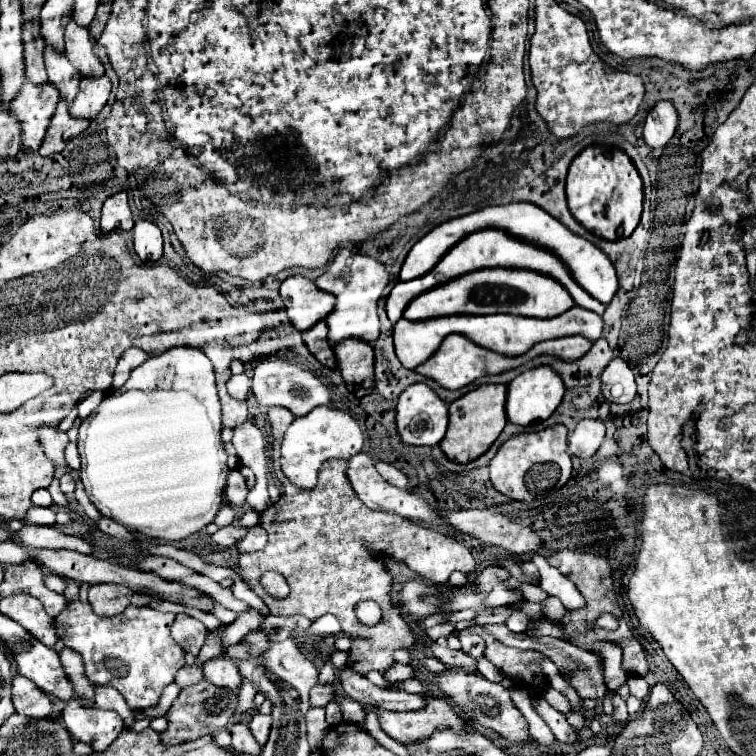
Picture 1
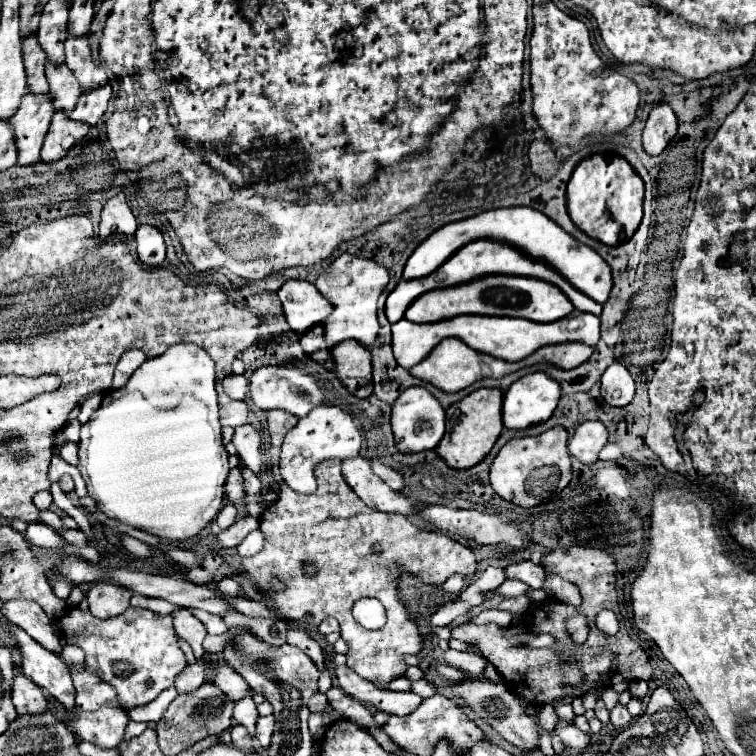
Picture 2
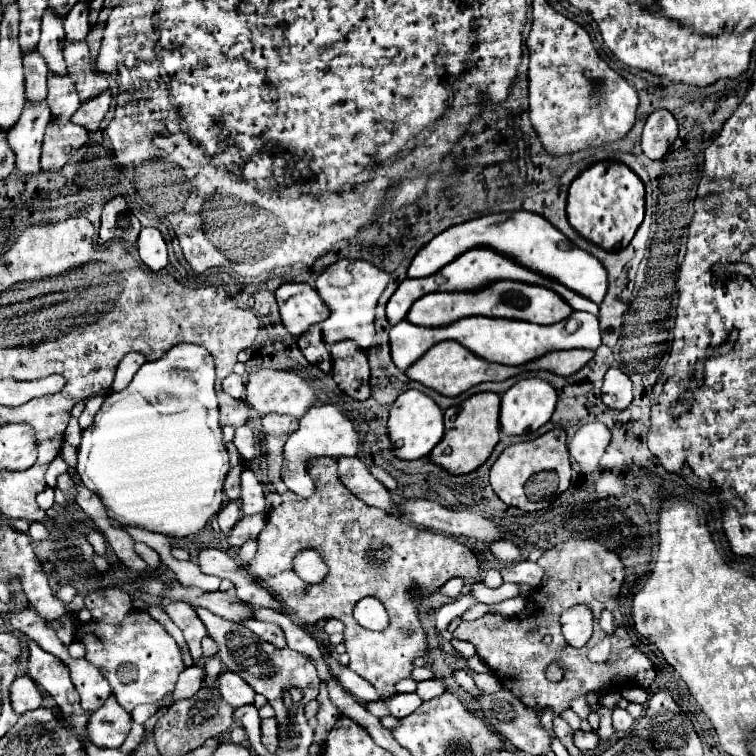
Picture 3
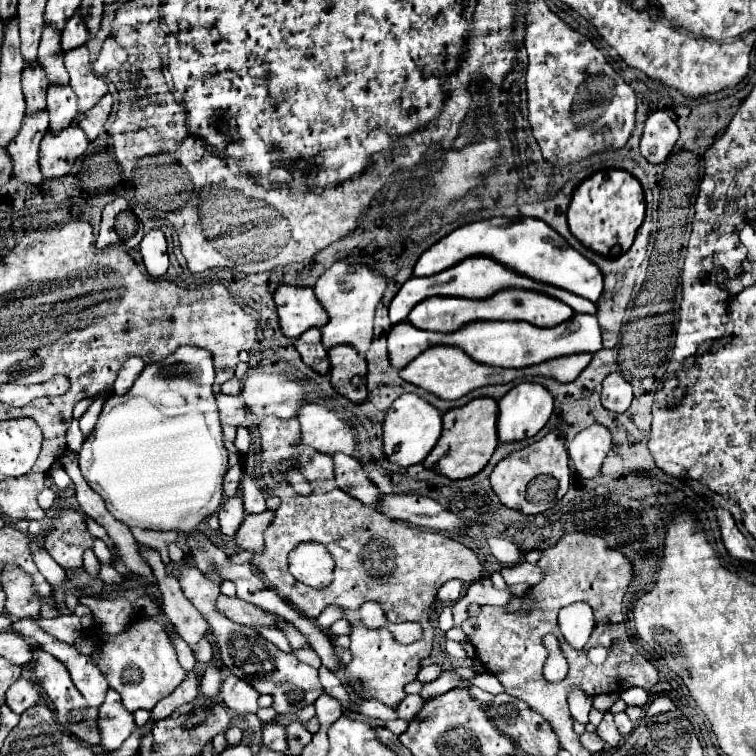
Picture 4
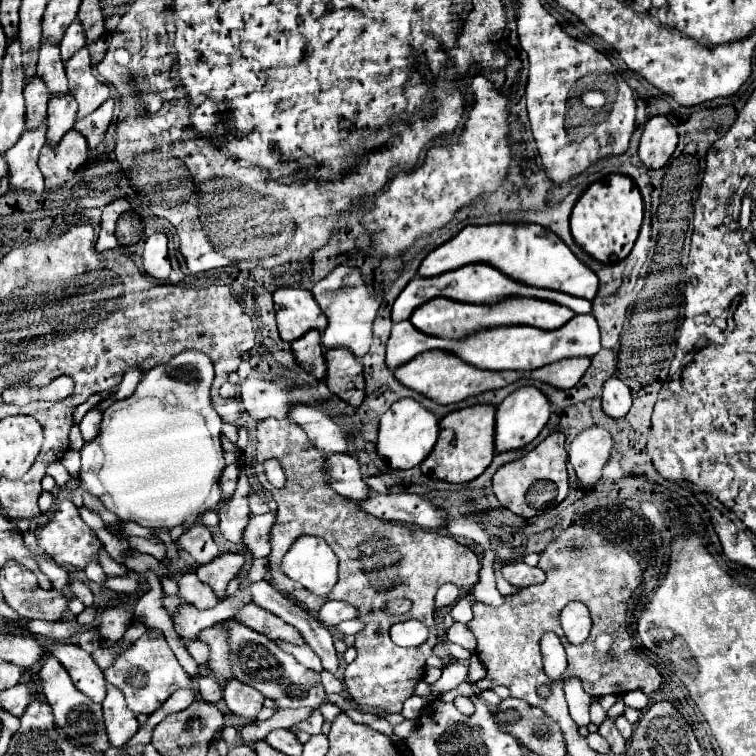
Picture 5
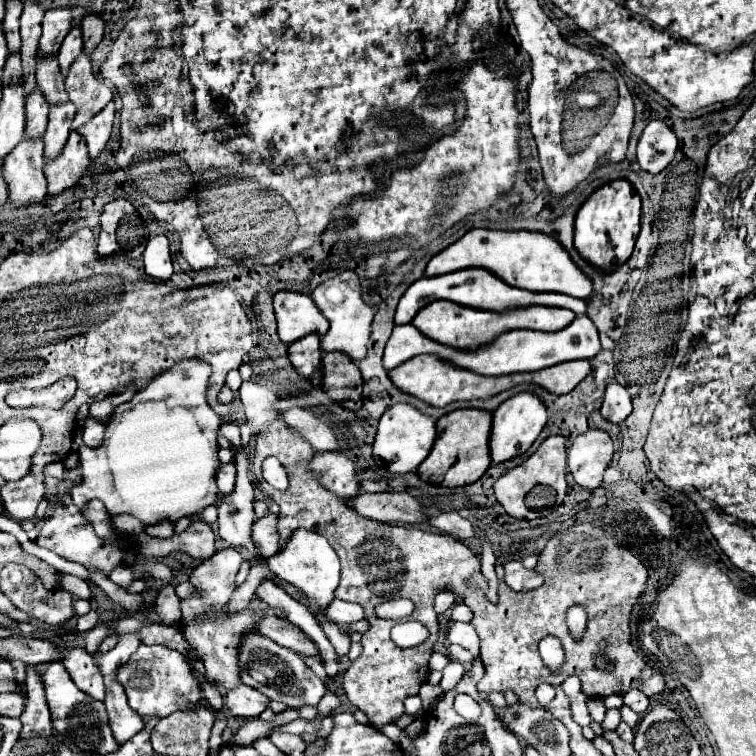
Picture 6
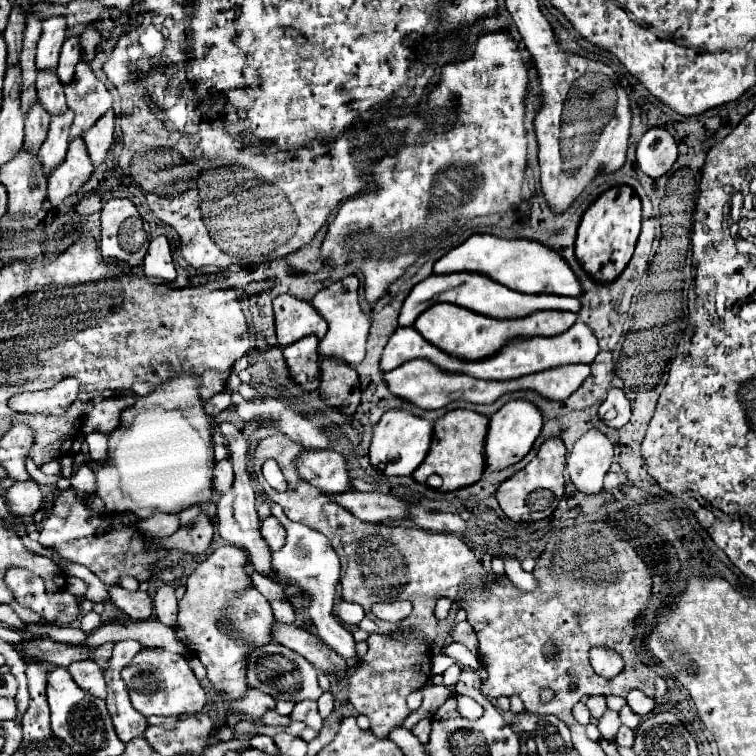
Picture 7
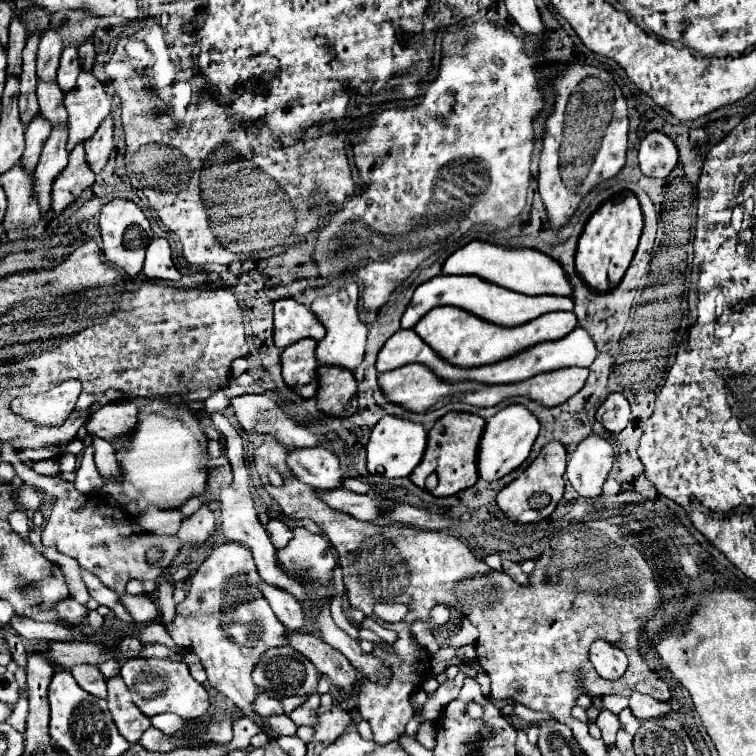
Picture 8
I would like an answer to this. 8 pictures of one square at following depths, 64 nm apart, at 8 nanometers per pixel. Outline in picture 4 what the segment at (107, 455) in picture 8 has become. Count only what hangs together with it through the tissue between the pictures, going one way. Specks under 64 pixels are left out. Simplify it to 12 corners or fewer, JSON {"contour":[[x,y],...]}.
{"contour":[[94,398],[90,408],[80,418],[80,430],[88,436],[104,404],[102,398]]}

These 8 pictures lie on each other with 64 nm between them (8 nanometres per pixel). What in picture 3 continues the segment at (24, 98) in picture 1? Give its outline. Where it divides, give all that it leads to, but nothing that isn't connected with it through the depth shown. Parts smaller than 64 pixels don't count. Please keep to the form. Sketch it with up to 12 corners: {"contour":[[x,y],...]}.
{"contour":[[26,102],[8,142],[20,172],[40,170],[50,118],[46,102]]}

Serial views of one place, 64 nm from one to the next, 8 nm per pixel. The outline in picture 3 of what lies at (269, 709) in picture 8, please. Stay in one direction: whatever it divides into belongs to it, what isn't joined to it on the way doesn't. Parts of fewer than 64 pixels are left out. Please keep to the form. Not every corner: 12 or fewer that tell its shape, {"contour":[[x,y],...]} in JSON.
{"contour":[[220,672],[216,684],[234,708],[254,702],[254,692],[238,674]]}

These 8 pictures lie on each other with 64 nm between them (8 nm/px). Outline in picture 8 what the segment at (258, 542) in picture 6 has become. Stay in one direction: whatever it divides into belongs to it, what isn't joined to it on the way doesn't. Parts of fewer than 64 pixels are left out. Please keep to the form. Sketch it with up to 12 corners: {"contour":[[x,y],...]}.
{"contour":[[278,518],[264,528],[274,548],[288,544],[292,532]]}

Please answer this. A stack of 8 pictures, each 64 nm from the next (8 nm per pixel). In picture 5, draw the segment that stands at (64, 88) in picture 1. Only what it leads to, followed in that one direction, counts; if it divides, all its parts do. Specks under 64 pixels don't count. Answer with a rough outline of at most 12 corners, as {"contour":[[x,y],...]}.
{"contour":[[70,94],[48,102],[48,142],[60,138],[76,122]]}

